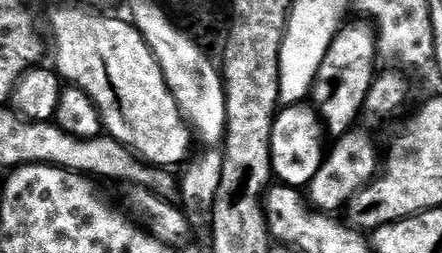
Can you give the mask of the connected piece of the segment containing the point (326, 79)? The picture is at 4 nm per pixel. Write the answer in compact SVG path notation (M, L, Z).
M365 22L345 24L334 37L311 89L310 103L327 131L334 139L344 137L352 123L359 120L367 93L374 82L377 60L375 30Z

